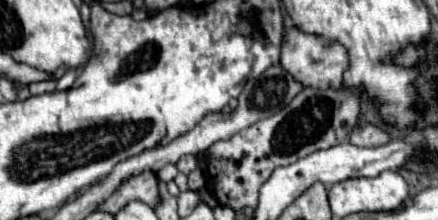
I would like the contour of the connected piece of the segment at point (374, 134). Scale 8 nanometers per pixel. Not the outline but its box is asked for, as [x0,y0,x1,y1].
[351,123,391,147]

